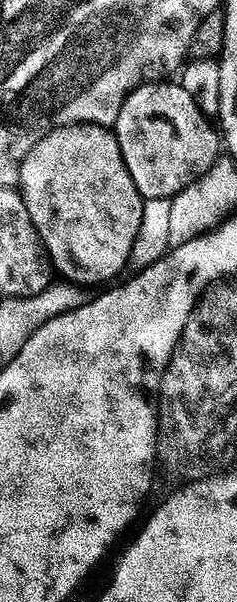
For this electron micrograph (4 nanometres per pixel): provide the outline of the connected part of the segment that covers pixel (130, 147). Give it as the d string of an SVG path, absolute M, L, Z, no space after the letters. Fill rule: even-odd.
M175 80L162 82L146 82L138 86L121 104L121 112L117 116L113 133L121 148L121 156L125 160L125 168L129 168L129 176L143 199L169 198L181 192L191 182L195 182L211 167L221 154L221 134L209 123L208 115L200 113L193 104L193 98L185 88Z

